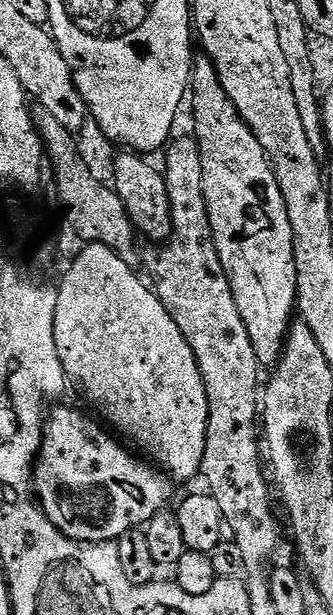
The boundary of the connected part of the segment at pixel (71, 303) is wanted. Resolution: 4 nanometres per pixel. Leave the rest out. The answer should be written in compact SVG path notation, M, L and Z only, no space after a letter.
M91 243L80 248L81 256L69 267L69 272L64 272L59 283L57 293L57 308L53 310L53 336L57 346L57 357L61 362L62 372L73 379L78 379L85 386L85 391L109 414L109 419L122 431L122 436L126 440L135 437L135 445L146 451L146 456L150 460L159 457L159 461L165 461L164 470L168 472L174 480L189 479L201 470L201 458L205 455L204 442L199 438L199 433L191 429L188 423L202 424L209 418L209 399L206 396L202 399L181 399L179 391L191 391L191 389L205 389L205 380L201 378L197 369L197 359L193 356L193 350L183 337L180 329L175 325L175 321L167 313L167 309L161 304L152 290L145 288L146 280L133 272L134 268L130 264L124 263L120 257L111 249L107 249L98 243Z

